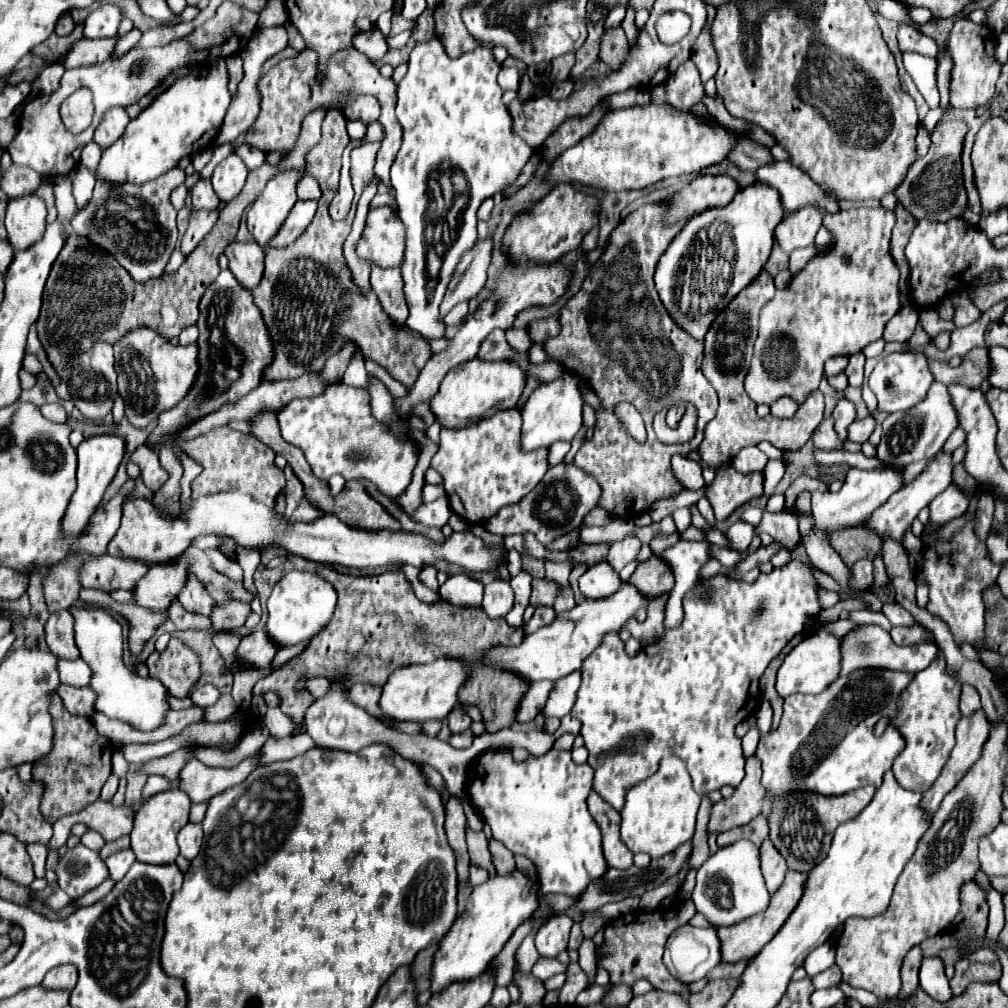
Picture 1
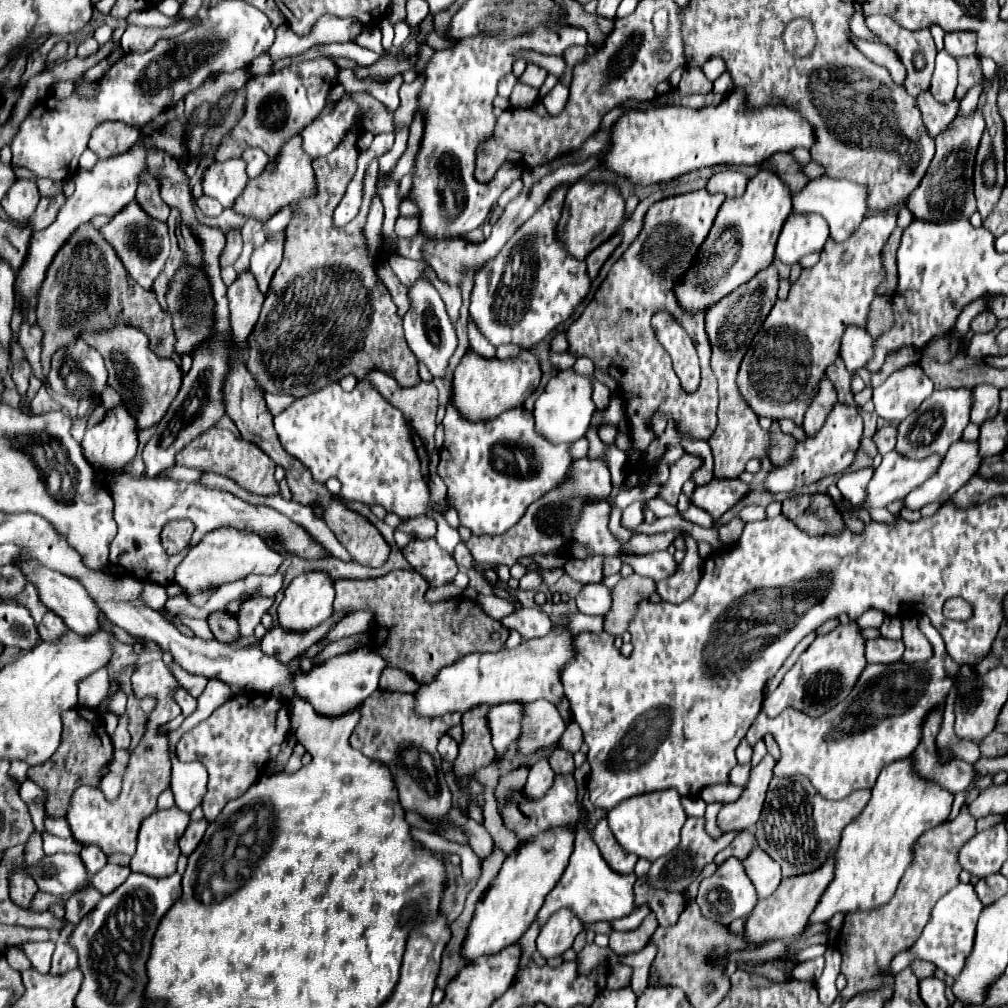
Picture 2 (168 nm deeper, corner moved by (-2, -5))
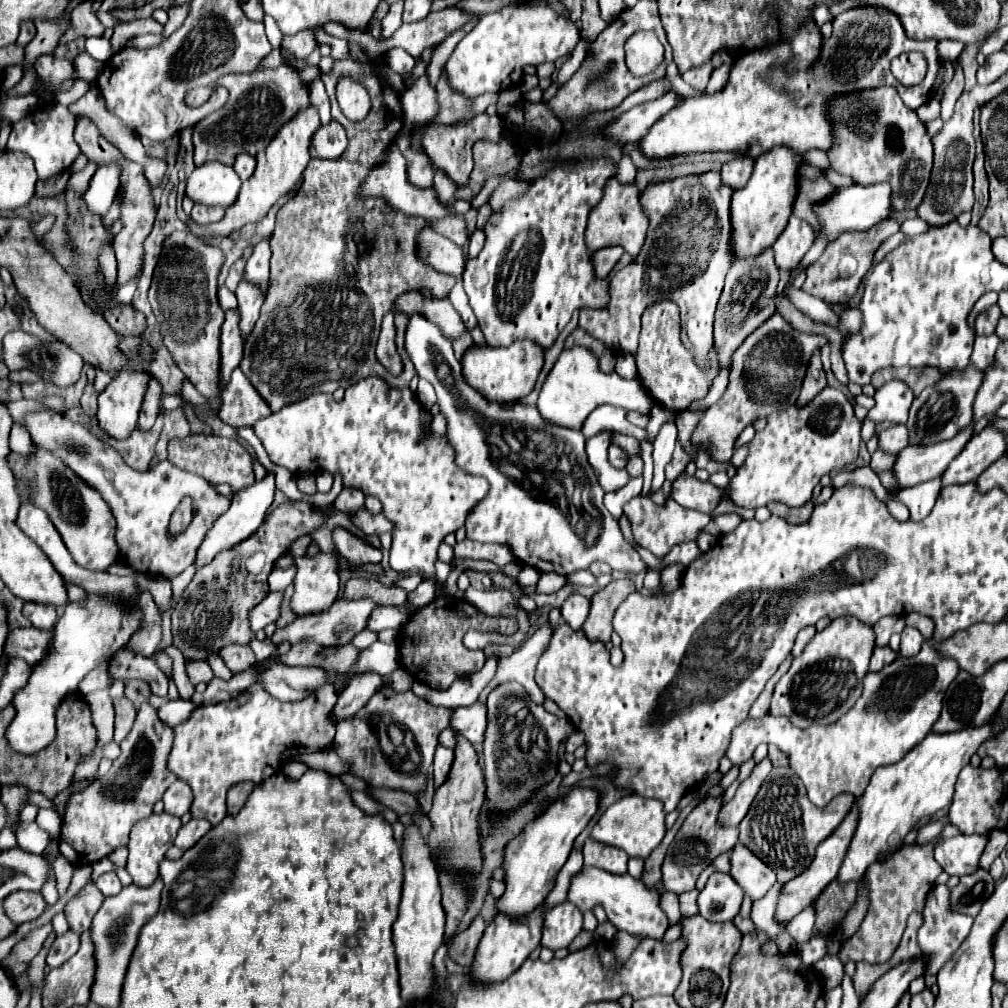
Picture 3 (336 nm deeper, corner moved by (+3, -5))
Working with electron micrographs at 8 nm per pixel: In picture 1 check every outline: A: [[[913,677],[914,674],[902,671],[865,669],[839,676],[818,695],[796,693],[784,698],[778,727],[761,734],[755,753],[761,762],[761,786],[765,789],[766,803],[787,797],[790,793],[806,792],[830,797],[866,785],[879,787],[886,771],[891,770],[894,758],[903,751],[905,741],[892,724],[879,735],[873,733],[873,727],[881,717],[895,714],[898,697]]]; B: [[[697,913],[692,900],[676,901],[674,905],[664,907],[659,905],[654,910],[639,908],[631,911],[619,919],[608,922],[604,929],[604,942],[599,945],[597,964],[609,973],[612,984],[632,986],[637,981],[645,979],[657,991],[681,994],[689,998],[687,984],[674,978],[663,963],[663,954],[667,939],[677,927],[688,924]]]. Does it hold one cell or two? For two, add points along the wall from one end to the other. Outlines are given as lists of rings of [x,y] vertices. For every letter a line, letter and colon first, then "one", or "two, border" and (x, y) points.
A: one
B: one

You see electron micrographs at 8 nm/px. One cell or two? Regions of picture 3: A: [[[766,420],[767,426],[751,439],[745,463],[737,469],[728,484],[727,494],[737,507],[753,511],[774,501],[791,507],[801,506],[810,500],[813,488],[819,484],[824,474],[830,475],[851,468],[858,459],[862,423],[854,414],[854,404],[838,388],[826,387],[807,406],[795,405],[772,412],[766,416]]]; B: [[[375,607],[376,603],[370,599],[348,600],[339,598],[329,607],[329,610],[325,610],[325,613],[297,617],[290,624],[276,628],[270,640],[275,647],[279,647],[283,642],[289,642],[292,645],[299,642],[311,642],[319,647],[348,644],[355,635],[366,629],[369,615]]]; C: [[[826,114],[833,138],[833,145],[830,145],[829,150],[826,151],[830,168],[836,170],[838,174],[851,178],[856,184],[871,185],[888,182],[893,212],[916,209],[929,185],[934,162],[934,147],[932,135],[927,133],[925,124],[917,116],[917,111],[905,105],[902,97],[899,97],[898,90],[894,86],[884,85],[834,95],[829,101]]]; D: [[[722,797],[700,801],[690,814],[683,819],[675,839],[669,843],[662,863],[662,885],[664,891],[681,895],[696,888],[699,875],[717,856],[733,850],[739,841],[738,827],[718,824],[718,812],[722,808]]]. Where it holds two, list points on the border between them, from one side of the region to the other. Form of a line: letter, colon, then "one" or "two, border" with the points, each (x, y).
A: one
B: one
C: one
D: one

